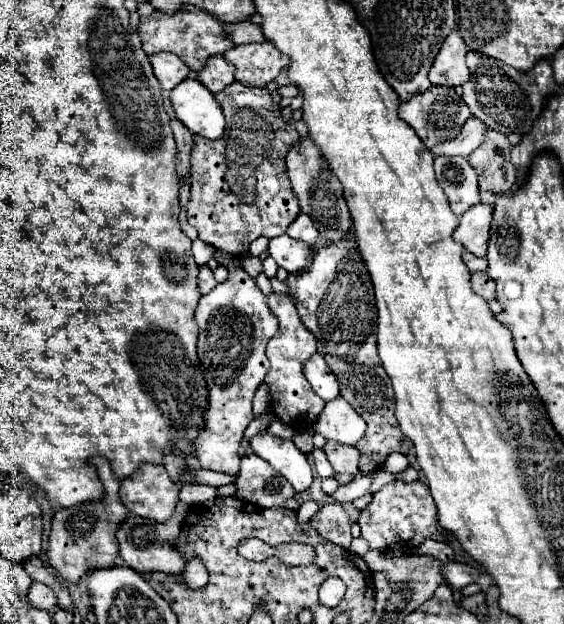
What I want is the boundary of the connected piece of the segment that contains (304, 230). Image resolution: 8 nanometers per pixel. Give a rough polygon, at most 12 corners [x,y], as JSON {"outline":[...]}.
{"outline":[[301,213],[287,235],[315,245],[317,227],[309,215]]}

